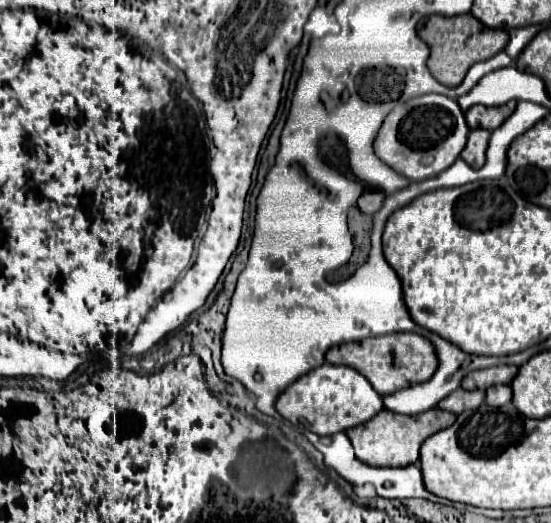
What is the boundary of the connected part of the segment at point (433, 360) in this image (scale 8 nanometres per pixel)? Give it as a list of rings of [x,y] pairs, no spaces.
[[[390,333],[382,337],[368,337],[362,341],[340,343],[326,353],[326,361],[332,365],[354,367],[356,371],[366,375],[366,379],[380,395],[388,395],[398,389],[428,381],[438,367],[438,355],[434,345],[416,333]]]

